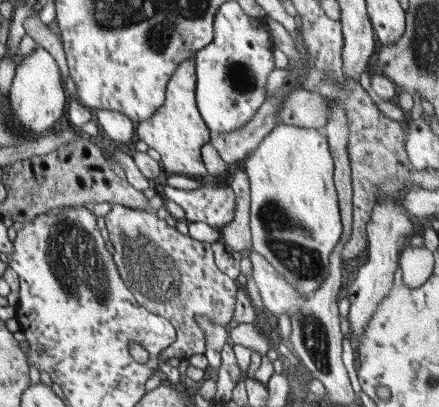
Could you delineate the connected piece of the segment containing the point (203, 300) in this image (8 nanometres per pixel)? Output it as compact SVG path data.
M115 203L105 219L113 250L113 261L120 278L140 306L145 306L153 314L165 317L176 328L176 339L160 354L161 358L167 363L169 358L186 361L193 355L203 355L206 351L206 338L197 318L207 317L214 323L227 326L235 313L235 295L239 285L217 268L212 244L197 242L190 236L184 236L152 211L133 209Z

